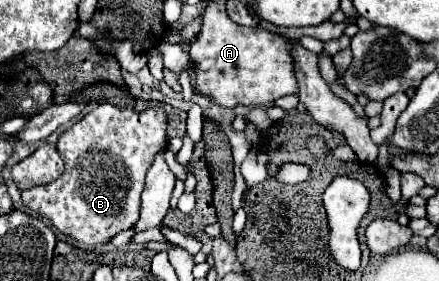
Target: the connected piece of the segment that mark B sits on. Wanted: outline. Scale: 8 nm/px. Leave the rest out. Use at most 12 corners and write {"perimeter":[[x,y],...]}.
{"perimeter":[[99,103],[59,135],[63,175],[21,191],[63,235],[137,223],[169,145],[159,105]]}

